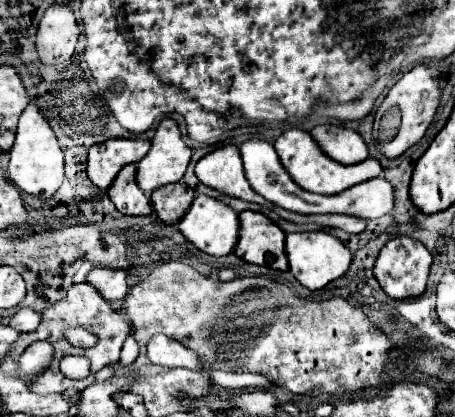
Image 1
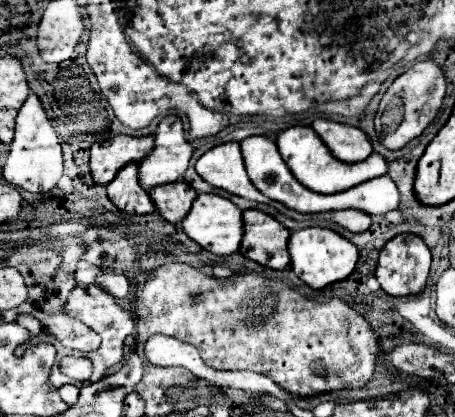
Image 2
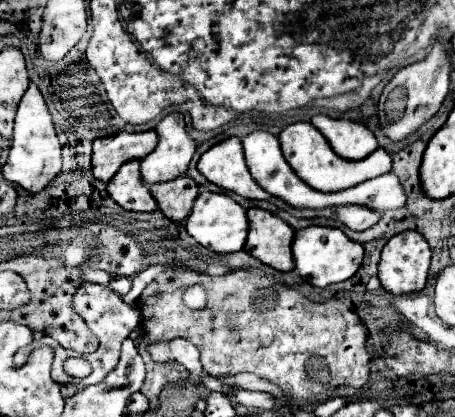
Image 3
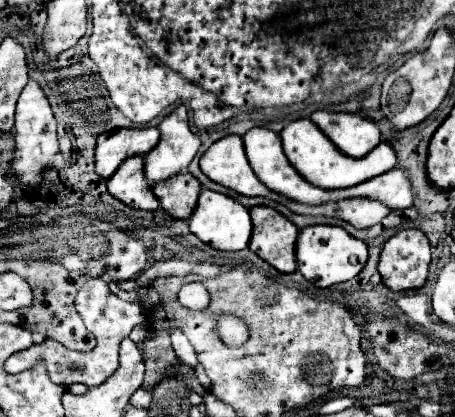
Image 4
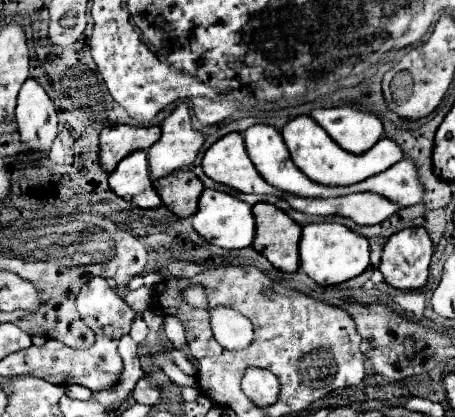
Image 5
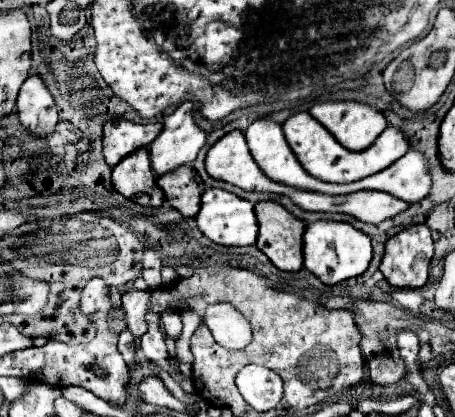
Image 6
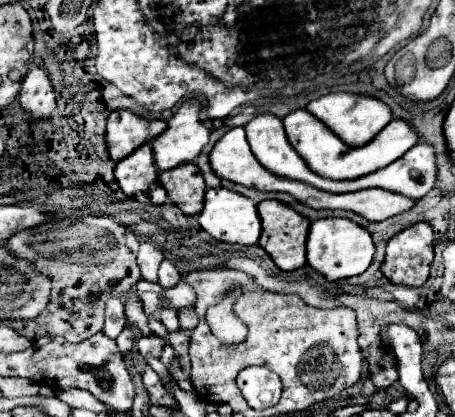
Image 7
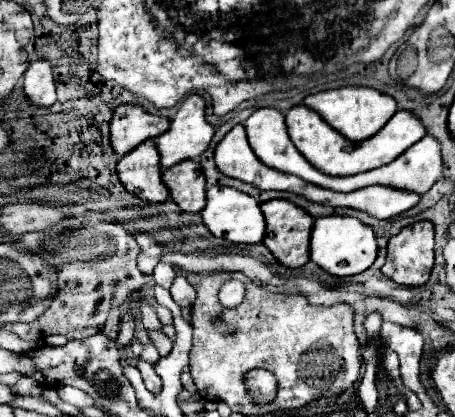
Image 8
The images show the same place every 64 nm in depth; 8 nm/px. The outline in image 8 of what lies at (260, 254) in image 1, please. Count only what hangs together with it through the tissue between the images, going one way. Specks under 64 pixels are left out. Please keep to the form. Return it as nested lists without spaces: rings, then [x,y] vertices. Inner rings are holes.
[[[268,200],[262,204],[262,212],[266,216],[268,232],[264,234],[264,246],[278,258],[280,264],[288,268],[304,266],[310,260],[310,230],[314,224],[314,218],[300,206],[288,202],[288,200]]]

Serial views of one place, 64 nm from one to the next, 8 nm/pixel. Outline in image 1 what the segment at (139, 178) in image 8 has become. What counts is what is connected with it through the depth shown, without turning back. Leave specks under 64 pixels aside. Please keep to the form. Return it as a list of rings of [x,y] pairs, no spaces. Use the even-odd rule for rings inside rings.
[[[128,164],[120,170],[120,176],[106,190],[118,212],[128,216],[148,216],[152,212],[148,196],[136,184],[136,164]]]

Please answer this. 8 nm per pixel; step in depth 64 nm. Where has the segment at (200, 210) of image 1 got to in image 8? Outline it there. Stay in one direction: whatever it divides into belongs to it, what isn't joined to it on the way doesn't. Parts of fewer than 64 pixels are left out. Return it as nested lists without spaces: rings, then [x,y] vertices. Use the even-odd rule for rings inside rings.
[[[230,186],[208,188],[206,208],[200,214],[202,214],[206,228],[214,236],[226,238],[226,240],[236,242],[236,244],[256,244],[256,242],[262,242],[262,238],[266,234],[266,220],[264,220],[264,214],[260,210],[260,204],[252,196],[248,196],[236,188],[230,188]]]

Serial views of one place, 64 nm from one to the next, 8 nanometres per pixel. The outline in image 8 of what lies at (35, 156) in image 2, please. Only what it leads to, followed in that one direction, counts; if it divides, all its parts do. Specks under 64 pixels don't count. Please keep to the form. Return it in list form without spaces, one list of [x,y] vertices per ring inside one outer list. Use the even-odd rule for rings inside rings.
[[[48,60],[30,62],[24,74],[24,92],[36,106],[52,106],[56,102],[54,74]]]

